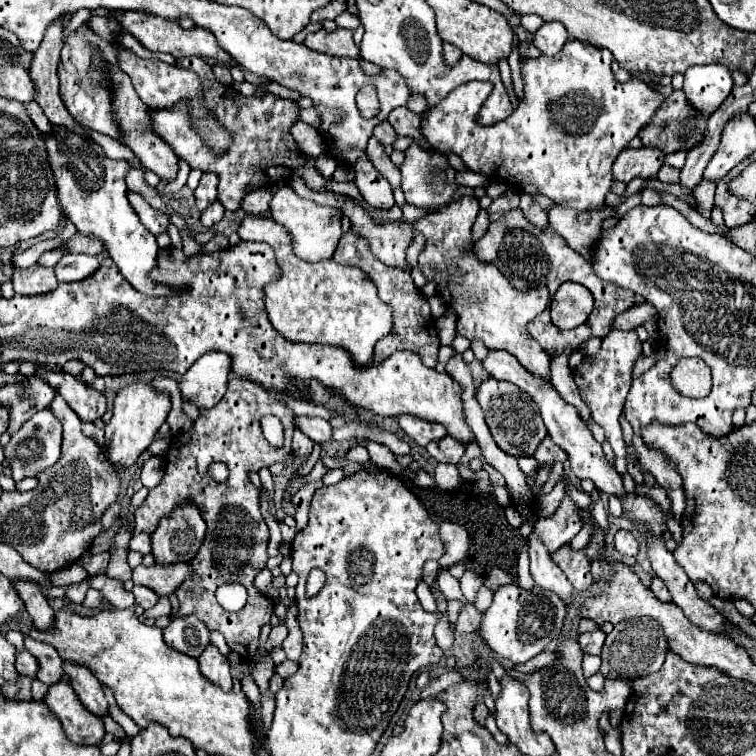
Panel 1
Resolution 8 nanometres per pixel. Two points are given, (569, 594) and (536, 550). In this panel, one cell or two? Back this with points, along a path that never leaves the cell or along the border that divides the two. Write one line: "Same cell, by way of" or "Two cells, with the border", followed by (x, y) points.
Same cell, by way of (549, 572)

